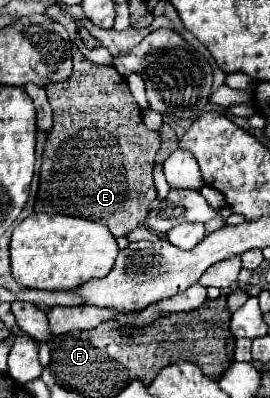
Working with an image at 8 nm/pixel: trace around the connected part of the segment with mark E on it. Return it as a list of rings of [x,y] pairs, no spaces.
[[[73,45],[73,73],[61,83],[49,83],[47,97],[53,107],[53,127],[47,133],[45,153],[41,163],[41,181],[35,199],[35,213],[61,213],[75,215],[89,221],[101,221],[109,227],[115,237],[125,237],[137,229],[147,213],[149,205],[155,201],[157,191],[153,185],[151,169],[155,163],[155,153],[161,145],[159,135],[145,127],[141,119],[141,109],[127,89],[127,81],[111,65],[95,65],[87,61],[81,51]]]

